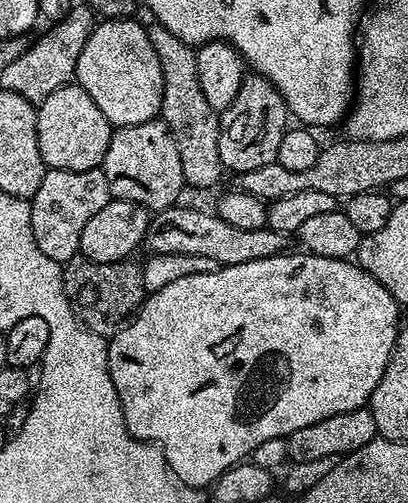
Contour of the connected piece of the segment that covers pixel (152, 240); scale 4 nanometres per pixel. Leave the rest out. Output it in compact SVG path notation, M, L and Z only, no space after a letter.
M164 208L149 219L142 245L145 253L158 254L194 254L197 258L214 258L220 265L238 266L242 262L258 262L258 258L279 256L285 251L289 237L267 226L258 230L241 230L222 222L215 211L203 212L200 208Z

